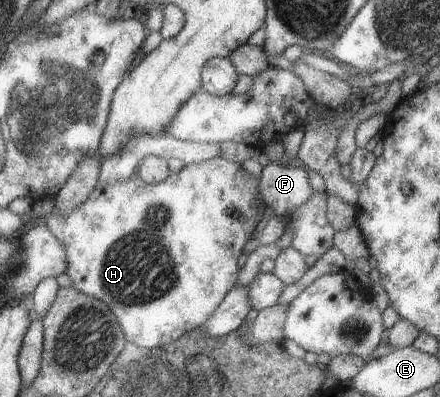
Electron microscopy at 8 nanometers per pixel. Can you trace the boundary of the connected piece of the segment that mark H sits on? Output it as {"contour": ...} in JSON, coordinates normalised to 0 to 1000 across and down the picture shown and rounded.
{"contour":[[[480,398],[464,408],[418,413],[405,436],[386,436],[382,448],[348,466],[332,463],[314,438],[300,441],[291,453],[259,458],[259,463],[220,458],[205,484],[205,494],[191,504],[191,514],[173,519],[155,539],[136,539],[132,529],[116,529],[102,544],[102,567],[150,635],[148,688],[164,710],[161,720],[195,746],[209,746],[209,751],[236,761],[264,796],[273,829],[291,861],[343,879],[364,877],[405,856],[418,836],[448,829],[455,816],[464,816],[473,806],[473,796],[495,776],[514,738],[539,715],[543,678],[536,665],[539,650],[545,645],[555,615],[570,597],[577,572],[586,564],[584,526],[591,519],[589,509],[598,509],[591,479],[586,479],[589,446],[564,438],[545,416],[548,411],[523,408],[514,398]]]}

